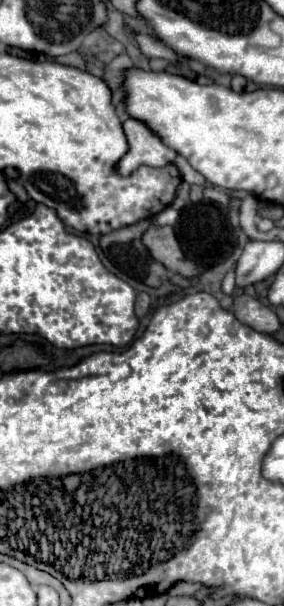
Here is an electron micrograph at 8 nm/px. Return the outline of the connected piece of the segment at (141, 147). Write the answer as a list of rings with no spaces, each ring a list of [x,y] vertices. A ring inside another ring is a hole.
[[[126,119],[124,133],[128,139],[128,153],[116,163],[118,175],[130,175],[140,165],[164,167],[176,159],[176,151],[166,147],[144,123]]]

